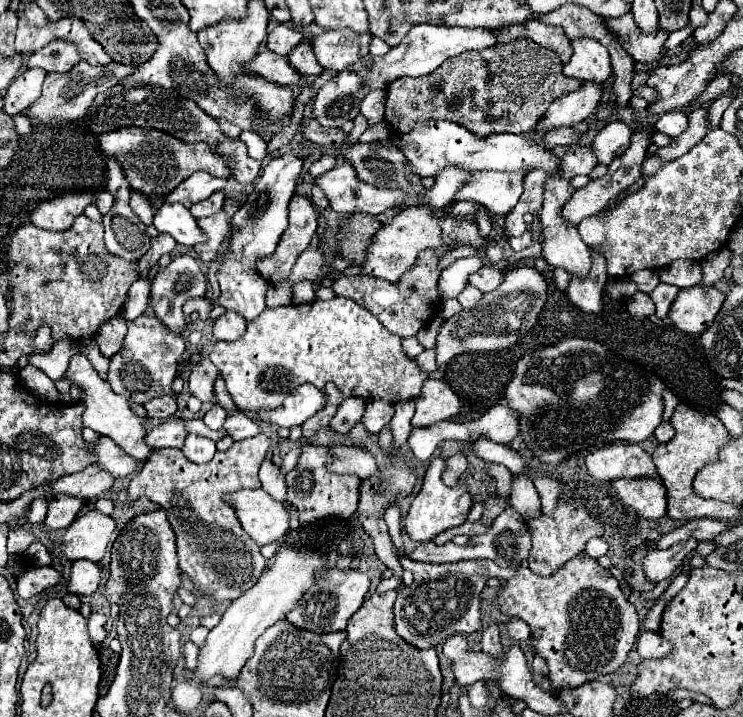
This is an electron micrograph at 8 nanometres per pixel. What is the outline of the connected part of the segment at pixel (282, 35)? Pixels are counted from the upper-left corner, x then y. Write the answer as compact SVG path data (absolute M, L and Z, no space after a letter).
M279 25L275 27L269 35L267 35L267 47L277 53L277 55L289 55L289 51L293 51L293 47L297 47L303 39L303 33L297 31L291 25Z

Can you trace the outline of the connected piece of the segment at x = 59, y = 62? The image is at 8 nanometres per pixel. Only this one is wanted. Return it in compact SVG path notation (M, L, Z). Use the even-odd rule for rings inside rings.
M53 41L29 57L29 67L43 67L47 73L67 73L81 61L77 47L65 41Z

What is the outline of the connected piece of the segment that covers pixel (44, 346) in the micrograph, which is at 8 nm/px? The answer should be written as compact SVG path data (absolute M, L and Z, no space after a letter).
M39 327L39 331L35 333L35 345L37 345L37 353L49 353L51 351L51 335L49 335L49 327Z

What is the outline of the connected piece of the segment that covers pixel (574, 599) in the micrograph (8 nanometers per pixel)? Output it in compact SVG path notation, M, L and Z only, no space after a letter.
M575 557L551 577L539 577L529 571L529 567L519 565L517 575L507 579L495 595L495 607L497 611L519 617L529 625L531 647L539 657L547 661L549 681L557 693L561 689L579 687L601 675L617 671L627 661L627 655L639 631L637 611L623 595L617 579L591 557Z

